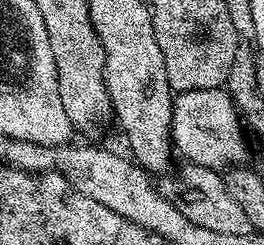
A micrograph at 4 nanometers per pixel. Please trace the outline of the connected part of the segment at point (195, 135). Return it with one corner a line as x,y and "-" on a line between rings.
227,88
199,89
198,91
177,92
172,102
172,139
175,152
184,156
185,162
201,165
207,169
217,171
227,170
229,167
239,166
248,157
248,141
244,138
245,126
236,104

